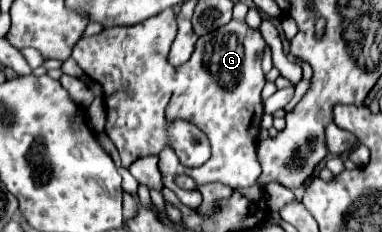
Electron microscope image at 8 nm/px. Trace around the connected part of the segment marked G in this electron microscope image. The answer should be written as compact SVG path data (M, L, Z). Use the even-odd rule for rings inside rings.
M232 19L224 27L202 35L196 43L192 57L176 67L176 89L166 107L168 119L184 119L196 123L210 139L212 155L200 167L184 167L172 147L164 147L160 153L160 171L164 175L164 187L172 189L180 201L188 207L198 207L202 195L194 189L182 189L176 185L178 175L192 177L198 185L220 181L232 189L244 189L258 183L260 163L256 159L256 141L262 119L262 87L266 75L262 71L264 37L258 29L248 27L246 21Z

